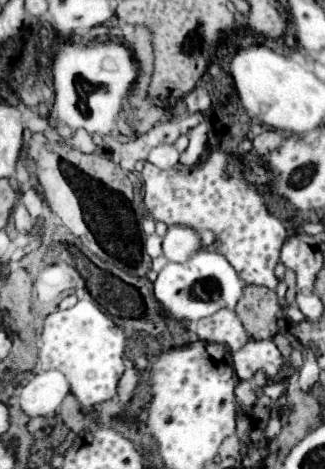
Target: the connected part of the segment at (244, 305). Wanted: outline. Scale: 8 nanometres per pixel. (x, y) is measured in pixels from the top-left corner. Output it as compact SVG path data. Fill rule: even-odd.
M246 285L244 295L236 305L236 313L250 339L272 339L280 331L278 317L282 317L282 309L276 293L266 287Z

